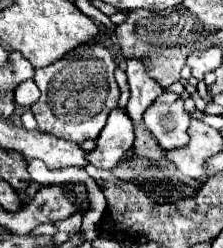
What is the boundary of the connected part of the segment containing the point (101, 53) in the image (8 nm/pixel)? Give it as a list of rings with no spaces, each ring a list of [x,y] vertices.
[[[101,42],[83,44],[53,66],[35,70],[33,80],[41,90],[41,98],[31,106],[31,112],[35,114],[39,130],[77,144],[97,138],[107,122],[107,114],[119,102],[119,86],[113,72],[115,60]]]

